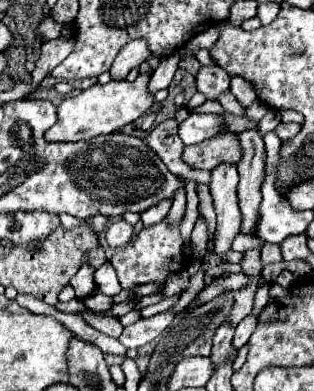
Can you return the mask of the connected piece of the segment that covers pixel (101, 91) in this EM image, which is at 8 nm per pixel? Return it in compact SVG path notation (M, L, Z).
M140 74L134 82L110 80L108 84L92 84L88 90L82 90L72 98L64 98L56 108L58 110L56 124L48 128L44 134L46 140L48 142L90 140L98 134L112 134L122 126L134 122L154 104L154 98L148 94L148 80L150 78L146 74Z

